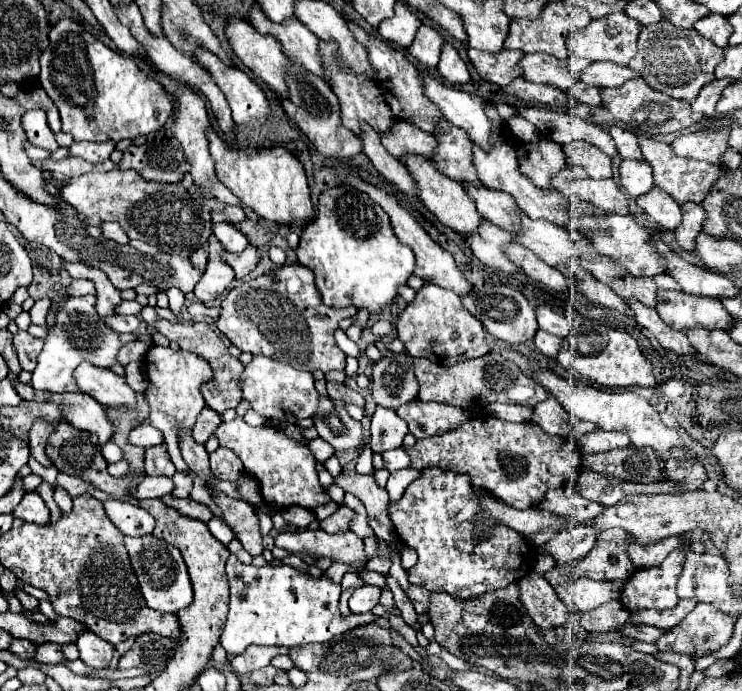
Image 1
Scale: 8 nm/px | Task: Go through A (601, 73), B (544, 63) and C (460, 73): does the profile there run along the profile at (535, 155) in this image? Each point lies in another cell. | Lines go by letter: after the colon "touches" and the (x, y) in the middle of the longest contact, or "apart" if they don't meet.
A: apart
B: apart
C: apart

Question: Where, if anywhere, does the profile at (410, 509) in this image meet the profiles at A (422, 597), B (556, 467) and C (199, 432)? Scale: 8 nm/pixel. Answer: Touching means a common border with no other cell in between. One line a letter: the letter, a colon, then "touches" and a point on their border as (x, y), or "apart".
A: touches (421, 586)
B: touches (453, 472)
C: apart

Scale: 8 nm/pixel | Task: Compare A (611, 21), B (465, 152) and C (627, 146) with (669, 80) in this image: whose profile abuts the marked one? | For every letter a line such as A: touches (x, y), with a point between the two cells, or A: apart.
A: touches (636, 46)
B: apart
C: apart

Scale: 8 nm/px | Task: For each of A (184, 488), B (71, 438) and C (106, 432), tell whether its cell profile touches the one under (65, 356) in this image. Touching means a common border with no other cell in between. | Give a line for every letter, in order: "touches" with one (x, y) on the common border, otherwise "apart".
A: apart
B: apart
C: touches (51, 391)

